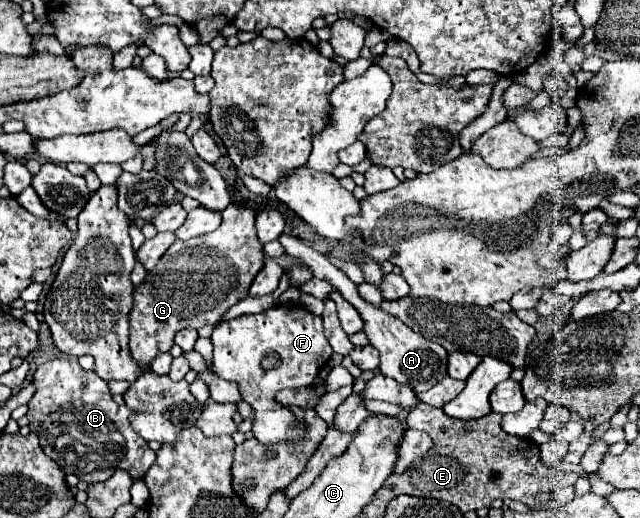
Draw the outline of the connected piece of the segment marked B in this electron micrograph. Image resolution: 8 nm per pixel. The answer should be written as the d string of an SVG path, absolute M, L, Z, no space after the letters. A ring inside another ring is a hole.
M57 358L37 368L33 384L37 392L29 402L29 428L39 436L43 452L53 458L65 474L75 474L89 484L109 480L119 468L133 480L141 480L147 474L155 462L155 452L129 424L129 416L133 416L135 410L125 404L115 404L107 382L95 372L83 370L75 358Z

